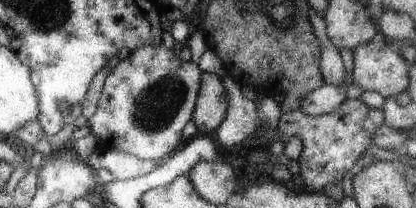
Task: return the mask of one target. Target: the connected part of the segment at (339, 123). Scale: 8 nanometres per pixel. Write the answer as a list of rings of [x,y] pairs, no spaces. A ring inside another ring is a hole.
[[[345,99],[331,112],[309,116],[295,111],[282,112],[277,119],[275,133],[282,144],[295,136],[301,140],[301,152],[296,158],[298,174],[307,190],[322,192],[329,185],[341,186],[345,172],[364,154],[372,142],[372,135],[383,126],[383,111],[369,108],[359,99]]]

